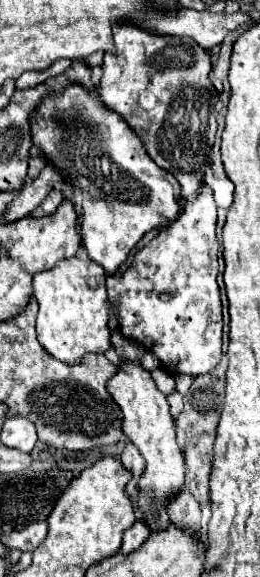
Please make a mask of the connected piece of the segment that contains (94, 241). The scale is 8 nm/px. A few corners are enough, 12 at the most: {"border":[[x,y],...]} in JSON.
{"border":[[97,93],[47,95],[33,143],[87,189],[83,247],[113,275],[177,219],[181,185]]}

